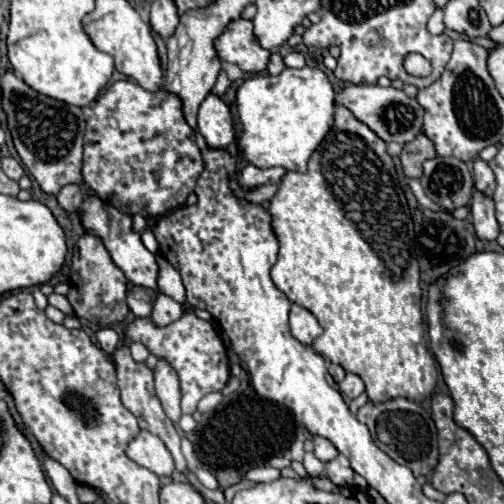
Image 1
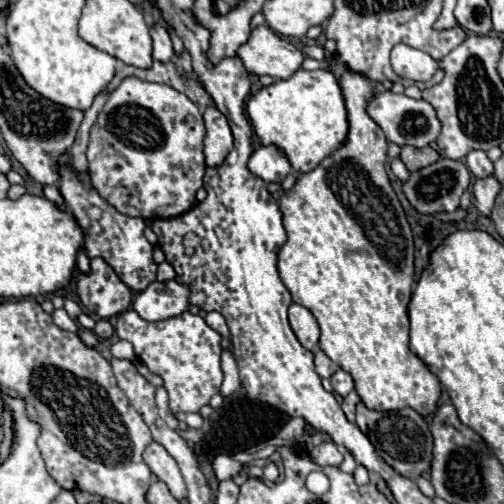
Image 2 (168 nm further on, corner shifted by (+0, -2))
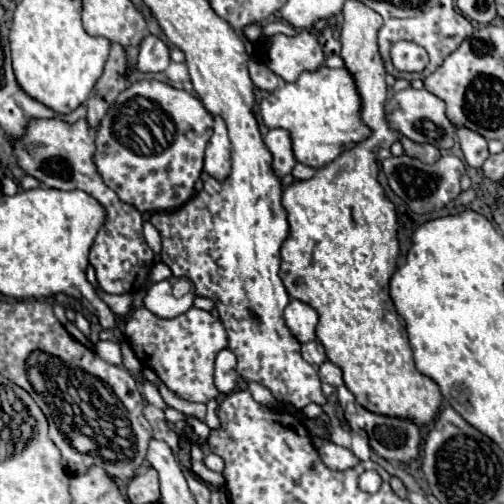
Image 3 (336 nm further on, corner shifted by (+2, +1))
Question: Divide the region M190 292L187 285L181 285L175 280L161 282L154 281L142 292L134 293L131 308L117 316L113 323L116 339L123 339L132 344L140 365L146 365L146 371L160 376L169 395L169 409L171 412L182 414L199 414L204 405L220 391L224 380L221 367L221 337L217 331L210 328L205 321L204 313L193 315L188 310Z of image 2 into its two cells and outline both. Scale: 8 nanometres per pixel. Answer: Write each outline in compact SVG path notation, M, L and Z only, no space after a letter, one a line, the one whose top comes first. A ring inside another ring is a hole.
M175 280L154 281L142 292L134 293L132 310L141 319L156 322L181 315L189 307L190 292L187 285L181 285Z
M129 308L117 316L113 323L116 339L130 342L140 365L146 365L146 371L160 376L164 381L171 412L199 414L200 409L220 391L224 380L221 337L206 323L204 313L193 315L187 310L169 319L150 322L141 319L136 311Z

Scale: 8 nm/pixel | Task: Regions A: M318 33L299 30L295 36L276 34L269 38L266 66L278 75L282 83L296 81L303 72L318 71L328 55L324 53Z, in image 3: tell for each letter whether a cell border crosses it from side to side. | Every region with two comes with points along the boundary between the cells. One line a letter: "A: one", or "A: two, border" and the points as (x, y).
A: one

